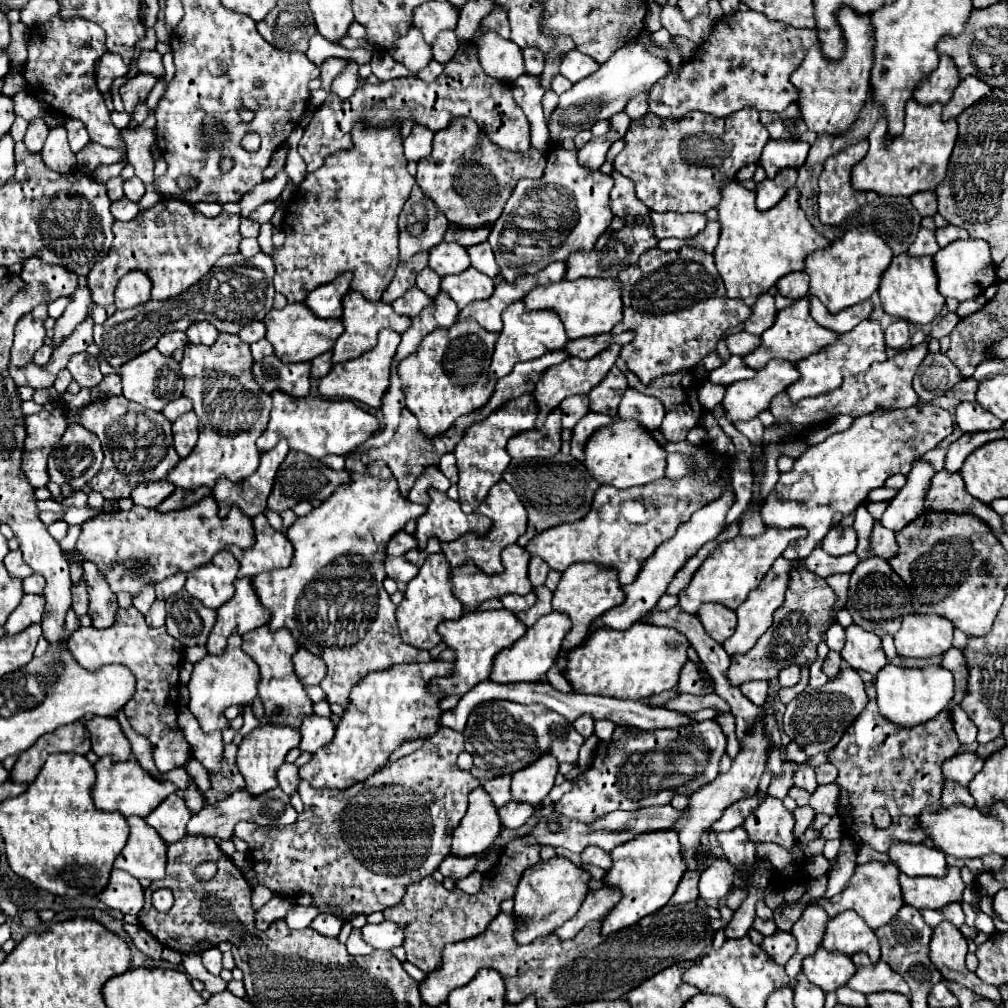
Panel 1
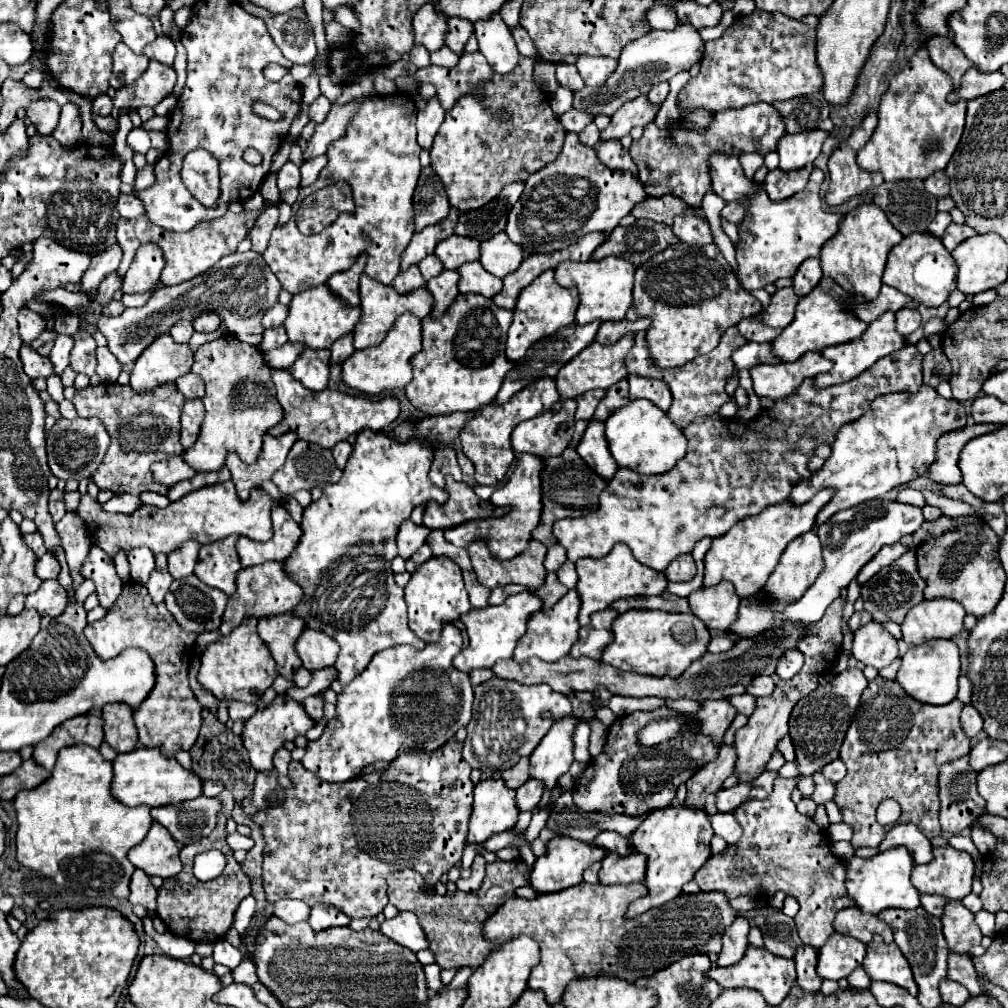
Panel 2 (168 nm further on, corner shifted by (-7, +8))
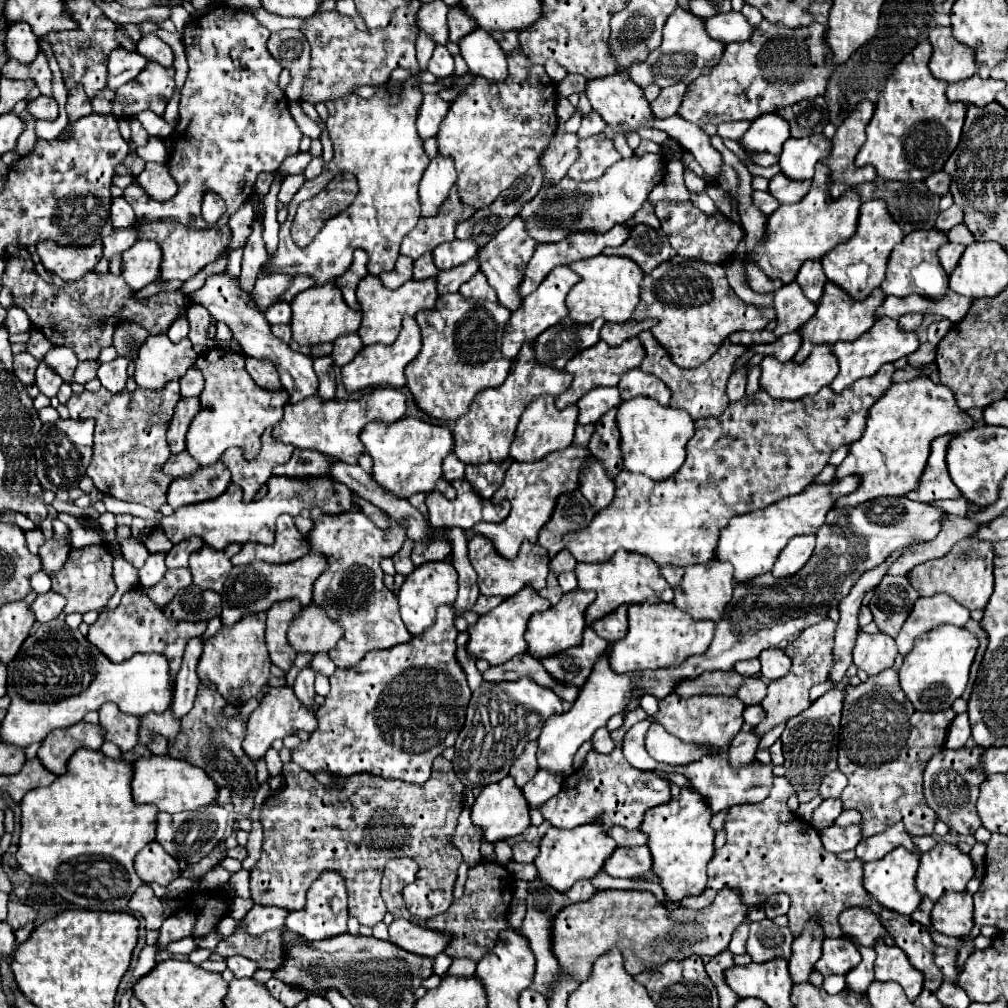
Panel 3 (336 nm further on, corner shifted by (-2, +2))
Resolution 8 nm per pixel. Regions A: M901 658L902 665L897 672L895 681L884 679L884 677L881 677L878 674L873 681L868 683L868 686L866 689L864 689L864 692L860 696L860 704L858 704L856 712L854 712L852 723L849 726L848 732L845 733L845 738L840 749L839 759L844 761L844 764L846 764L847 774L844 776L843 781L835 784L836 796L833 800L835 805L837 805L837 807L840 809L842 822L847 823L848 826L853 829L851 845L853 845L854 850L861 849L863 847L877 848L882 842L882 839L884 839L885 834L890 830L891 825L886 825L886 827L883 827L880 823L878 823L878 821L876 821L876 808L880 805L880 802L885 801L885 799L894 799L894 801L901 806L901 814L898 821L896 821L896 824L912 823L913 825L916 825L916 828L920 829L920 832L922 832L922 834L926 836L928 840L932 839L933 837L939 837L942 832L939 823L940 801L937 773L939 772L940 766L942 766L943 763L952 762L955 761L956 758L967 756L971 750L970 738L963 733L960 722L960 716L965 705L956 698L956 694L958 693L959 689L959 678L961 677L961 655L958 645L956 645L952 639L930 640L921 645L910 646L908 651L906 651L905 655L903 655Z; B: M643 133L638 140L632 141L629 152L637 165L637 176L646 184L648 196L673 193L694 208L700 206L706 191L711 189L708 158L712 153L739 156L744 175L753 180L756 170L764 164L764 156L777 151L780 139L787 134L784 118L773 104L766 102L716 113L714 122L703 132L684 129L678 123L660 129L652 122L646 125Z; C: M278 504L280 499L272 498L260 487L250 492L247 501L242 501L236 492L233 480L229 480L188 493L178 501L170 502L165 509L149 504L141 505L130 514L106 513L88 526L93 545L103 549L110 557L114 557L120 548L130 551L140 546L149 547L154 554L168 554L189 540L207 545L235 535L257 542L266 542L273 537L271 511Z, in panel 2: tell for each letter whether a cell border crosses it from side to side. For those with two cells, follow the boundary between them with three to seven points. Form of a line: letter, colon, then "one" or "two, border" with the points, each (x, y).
A: two, border (897, 679), (899, 685), (906, 692), (921, 702), (939, 705), (956, 698)
B: two, border (738, 155), (745, 152), (759, 152), (763, 156)
C: one

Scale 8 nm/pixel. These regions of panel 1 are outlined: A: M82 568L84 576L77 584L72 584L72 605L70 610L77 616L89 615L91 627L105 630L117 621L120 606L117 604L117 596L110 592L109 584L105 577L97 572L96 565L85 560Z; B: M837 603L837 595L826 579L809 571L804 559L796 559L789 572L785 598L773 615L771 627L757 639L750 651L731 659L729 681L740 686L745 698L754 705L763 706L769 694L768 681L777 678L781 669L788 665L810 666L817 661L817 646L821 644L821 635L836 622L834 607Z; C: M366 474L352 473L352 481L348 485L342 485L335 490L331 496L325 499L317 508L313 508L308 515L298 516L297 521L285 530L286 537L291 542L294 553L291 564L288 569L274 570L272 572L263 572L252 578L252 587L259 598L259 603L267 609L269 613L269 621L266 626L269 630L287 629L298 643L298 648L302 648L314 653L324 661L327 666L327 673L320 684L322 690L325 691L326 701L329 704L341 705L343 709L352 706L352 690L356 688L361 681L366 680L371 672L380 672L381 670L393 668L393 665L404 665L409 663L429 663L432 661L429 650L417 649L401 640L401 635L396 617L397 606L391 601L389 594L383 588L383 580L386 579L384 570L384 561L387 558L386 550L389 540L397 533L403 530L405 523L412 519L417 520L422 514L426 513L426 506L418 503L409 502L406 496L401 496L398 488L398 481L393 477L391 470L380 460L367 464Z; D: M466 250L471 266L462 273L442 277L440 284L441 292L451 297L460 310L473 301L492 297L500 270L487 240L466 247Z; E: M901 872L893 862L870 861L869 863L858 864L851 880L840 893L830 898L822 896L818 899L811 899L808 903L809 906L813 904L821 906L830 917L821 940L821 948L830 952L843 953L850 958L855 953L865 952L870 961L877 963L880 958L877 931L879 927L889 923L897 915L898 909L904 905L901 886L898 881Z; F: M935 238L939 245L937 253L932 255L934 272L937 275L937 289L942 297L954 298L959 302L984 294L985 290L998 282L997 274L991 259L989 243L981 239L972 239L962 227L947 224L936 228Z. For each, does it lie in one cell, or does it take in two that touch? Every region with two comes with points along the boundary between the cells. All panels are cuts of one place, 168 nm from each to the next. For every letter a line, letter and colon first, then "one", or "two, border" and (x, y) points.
A: two, border (83, 577), (88, 600), (86, 614)
B: two, border (767, 681), (765, 679), (751, 679), (739, 685)
C: one
D: two, border (471, 266), (484, 272), (496, 280)
E: two, border (830, 918), (844, 910), (851, 909), (869, 927), (876, 931)
F: two, border (969, 238), (957, 238), (940, 248)

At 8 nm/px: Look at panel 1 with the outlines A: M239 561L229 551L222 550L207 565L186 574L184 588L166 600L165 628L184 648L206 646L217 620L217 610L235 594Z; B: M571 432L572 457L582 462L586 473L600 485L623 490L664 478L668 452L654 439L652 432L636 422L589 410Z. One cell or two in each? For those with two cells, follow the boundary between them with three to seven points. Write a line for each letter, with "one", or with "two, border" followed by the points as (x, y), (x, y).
A: two, border (184, 587), (190, 595), (202, 604), (215, 610)
B: two, border (617, 419), (609, 424), (604, 424), (585, 442), (583, 445), (582, 461)

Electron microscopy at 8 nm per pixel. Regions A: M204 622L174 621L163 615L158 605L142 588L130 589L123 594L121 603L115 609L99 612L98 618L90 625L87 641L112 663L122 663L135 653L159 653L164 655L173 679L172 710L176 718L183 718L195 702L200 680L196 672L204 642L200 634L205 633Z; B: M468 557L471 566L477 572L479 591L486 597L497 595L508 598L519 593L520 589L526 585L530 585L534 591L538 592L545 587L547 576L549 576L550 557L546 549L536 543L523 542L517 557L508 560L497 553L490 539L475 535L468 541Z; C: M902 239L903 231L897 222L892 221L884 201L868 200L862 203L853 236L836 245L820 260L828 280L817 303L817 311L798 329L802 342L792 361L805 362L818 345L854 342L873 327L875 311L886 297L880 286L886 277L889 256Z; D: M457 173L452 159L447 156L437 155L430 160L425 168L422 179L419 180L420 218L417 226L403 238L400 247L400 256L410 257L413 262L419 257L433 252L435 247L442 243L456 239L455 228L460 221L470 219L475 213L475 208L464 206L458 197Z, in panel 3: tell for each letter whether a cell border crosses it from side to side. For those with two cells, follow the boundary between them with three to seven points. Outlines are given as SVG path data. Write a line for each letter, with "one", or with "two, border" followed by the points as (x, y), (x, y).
A: two, border (199, 636), (194, 636), (185, 645), (180, 667), (174, 678)
B: one
C: two, border (827, 280), (836, 284), (857, 300), (861, 300), (875, 288), (879, 288)
D: two, border (455, 186), (448, 192), (435, 214), (420, 218)

